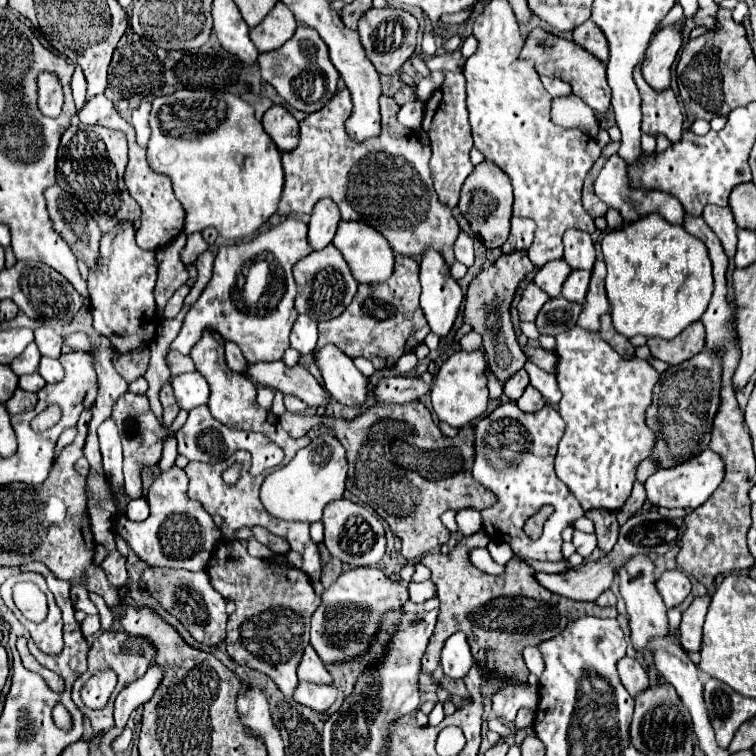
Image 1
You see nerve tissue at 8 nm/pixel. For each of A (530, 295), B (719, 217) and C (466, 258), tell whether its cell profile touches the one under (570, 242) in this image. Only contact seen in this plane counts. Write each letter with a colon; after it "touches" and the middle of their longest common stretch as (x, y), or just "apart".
A: apart
B: apart
C: apart

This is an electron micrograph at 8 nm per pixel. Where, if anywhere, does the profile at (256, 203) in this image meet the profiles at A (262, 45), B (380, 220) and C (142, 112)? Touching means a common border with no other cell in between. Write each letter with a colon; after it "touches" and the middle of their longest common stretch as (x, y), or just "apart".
A: apart
B: touches (283, 182)
C: touches (149, 124)

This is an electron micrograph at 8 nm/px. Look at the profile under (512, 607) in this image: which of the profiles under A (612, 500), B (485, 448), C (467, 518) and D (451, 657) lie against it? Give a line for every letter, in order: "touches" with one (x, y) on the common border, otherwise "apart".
A: apart
B: touches (487, 533)
C: touches (474, 533)
D: touches (466, 641)

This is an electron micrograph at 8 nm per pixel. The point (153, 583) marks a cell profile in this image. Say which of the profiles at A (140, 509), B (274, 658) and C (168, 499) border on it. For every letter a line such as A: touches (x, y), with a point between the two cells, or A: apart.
A: apart
B: touches (214, 587)
C: touches (177, 568)

